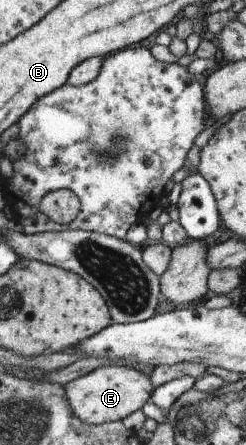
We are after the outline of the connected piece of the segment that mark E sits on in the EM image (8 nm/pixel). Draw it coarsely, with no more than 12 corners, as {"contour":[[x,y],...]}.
{"contour":[[101,366],[64,387],[89,425],[124,419],[150,401],[150,375]]}

